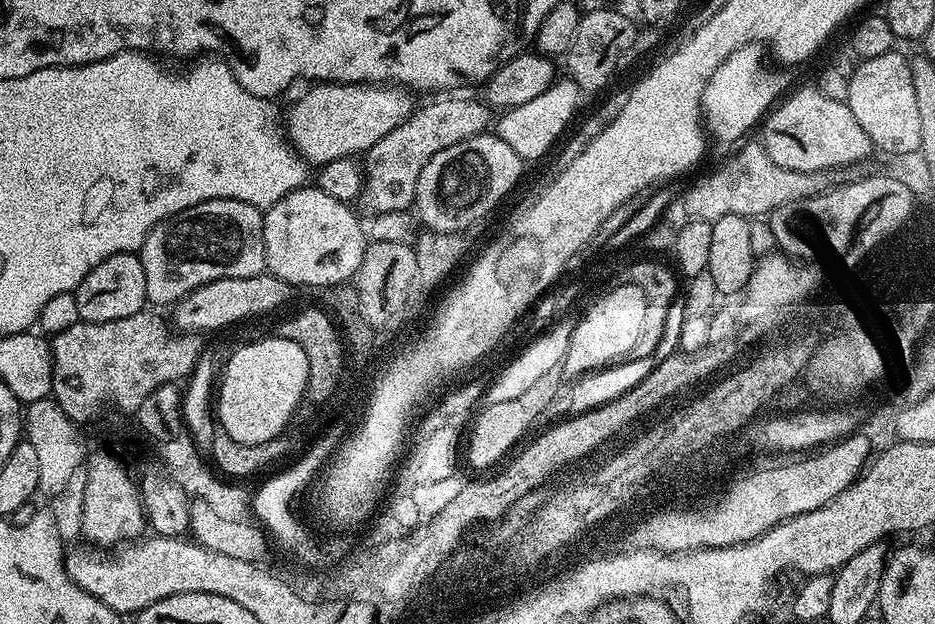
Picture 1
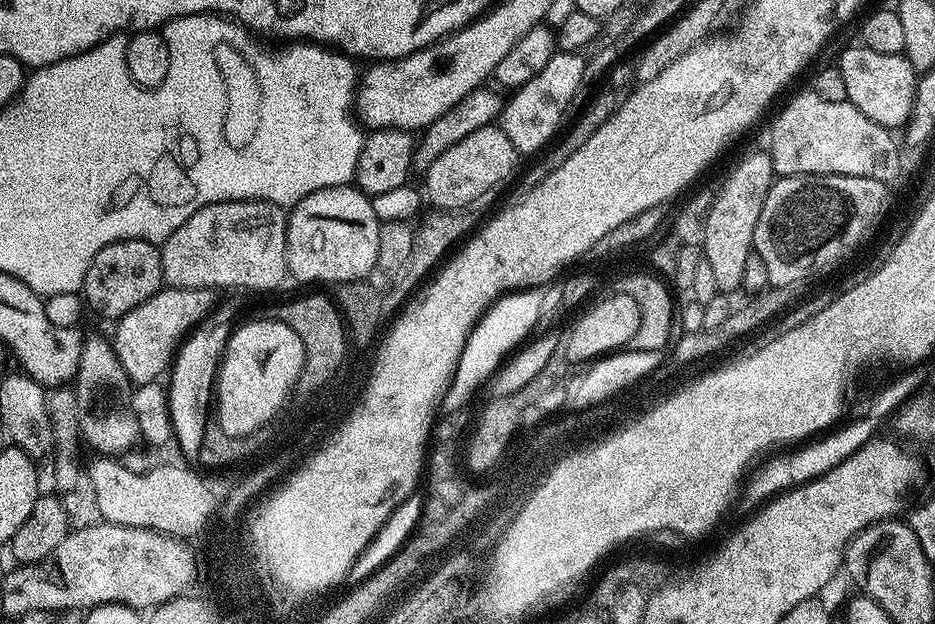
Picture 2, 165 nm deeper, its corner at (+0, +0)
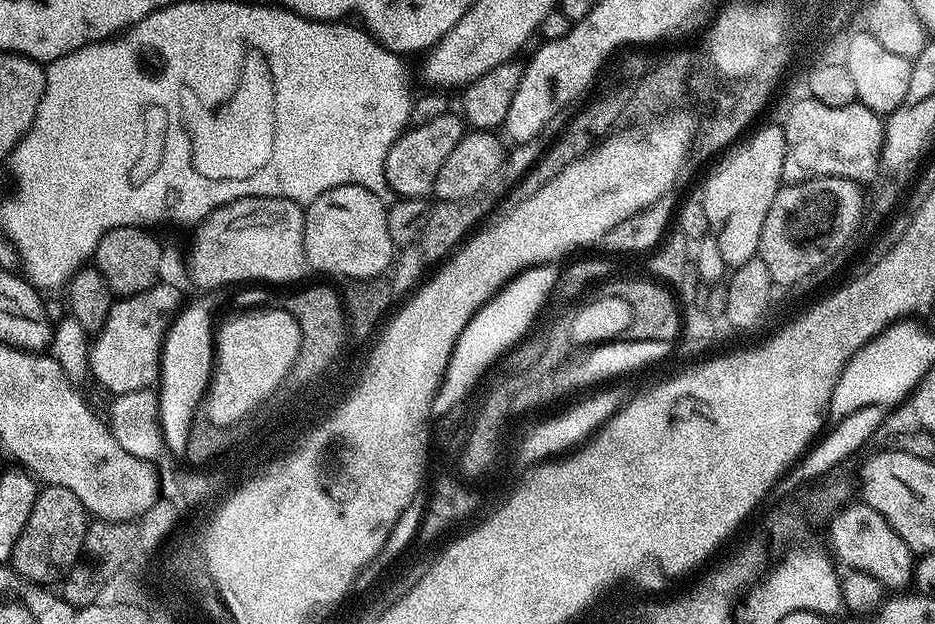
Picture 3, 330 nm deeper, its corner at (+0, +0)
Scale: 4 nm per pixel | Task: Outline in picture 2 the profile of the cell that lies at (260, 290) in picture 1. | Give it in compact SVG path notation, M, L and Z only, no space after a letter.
M161 287L146 302L115 321L114 347L120 364L132 379L133 385L151 384L173 367L181 344L190 332L208 319L217 307L217 293L211 288Z

